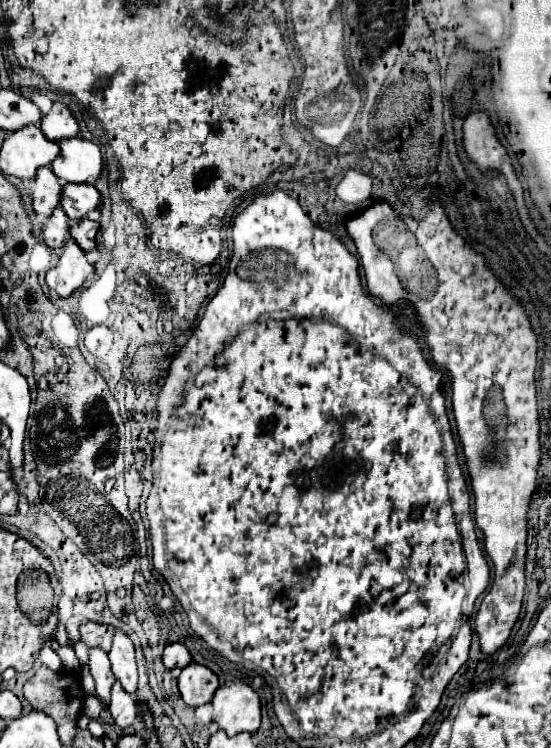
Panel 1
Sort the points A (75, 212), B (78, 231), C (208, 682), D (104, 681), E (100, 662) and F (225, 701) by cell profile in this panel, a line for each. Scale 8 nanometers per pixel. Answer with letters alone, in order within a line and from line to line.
A
B
C
D E
F

